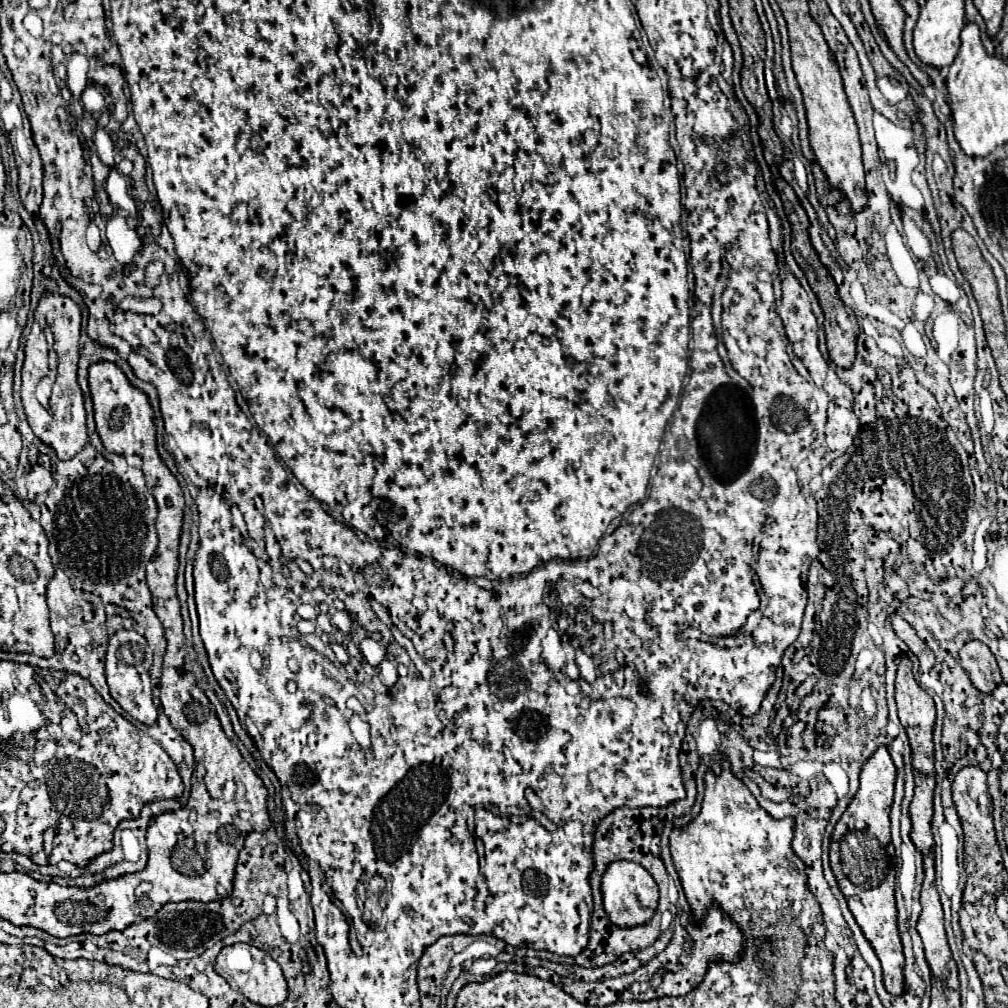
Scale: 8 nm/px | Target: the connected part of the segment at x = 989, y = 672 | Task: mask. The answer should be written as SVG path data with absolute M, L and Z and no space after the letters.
M968 641L960 649L962 667L972 679L972 683L996 683L1000 685L1000 667L992 655L992 651L980 641Z

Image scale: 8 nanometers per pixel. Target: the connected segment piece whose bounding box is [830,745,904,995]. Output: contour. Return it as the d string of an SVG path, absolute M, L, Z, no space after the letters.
M882 745L860 769L860 787L848 809L842 813L834 827L830 843L830 867L846 897L846 903L860 925L868 943L876 951L882 963L884 987L892 995L904 993L902 975L902 943L896 925L896 905L894 905L894 847L890 841L890 805L894 795L896 767Z

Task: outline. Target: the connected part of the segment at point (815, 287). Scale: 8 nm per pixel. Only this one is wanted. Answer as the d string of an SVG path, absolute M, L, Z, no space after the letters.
M792 241L792 255L796 259L796 263L800 265L800 269L804 271L814 295L818 297L818 303L824 311L824 331L826 331L826 345L828 345L828 355L830 361L836 363L838 367L850 367L854 357L856 357L856 337L858 337L858 325L854 325L846 305L842 303L842 299L838 297L838 289L836 283L832 279L832 275L828 273L828 269L820 263L814 247L810 245L810 241Z

